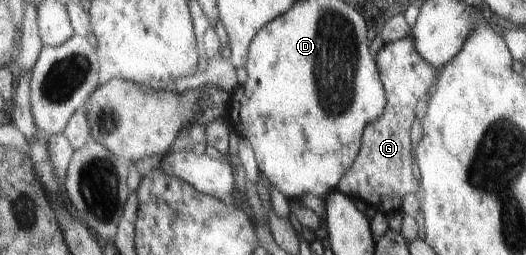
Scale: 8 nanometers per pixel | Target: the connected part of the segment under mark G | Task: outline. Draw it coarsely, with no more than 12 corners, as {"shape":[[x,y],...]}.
{"shape":[[412,35],[375,59],[387,106],[337,189],[389,216],[422,191],[410,131],[440,69]]}

